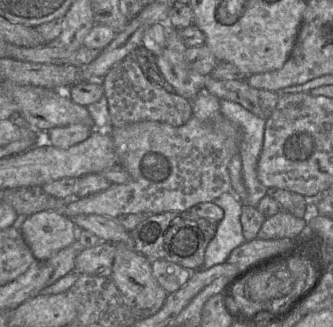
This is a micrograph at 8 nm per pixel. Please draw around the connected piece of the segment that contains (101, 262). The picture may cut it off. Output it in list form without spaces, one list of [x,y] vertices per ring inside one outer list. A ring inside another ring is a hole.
[[[100,241],[94,247],[82,249],[75,259],[74,271],[77,274],[110,277],[115,251],[115,244],[106,241]]]

